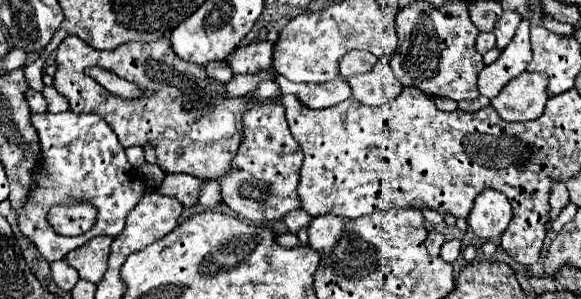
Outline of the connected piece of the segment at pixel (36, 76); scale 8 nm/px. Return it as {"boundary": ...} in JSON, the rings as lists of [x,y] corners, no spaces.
{"boundary":[[[31,65],[25,67],[25,77],[29,79],[31,89],[35,89],[35,91],[43,91],[43,87],[45,87],[41,81],[41,75],[43,75],[43,69],[31,69]]]}

